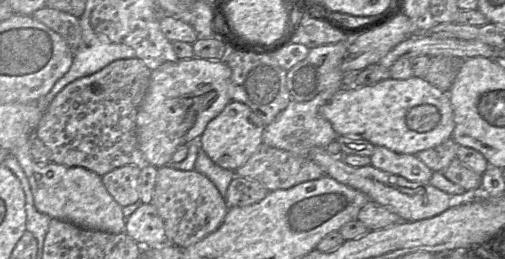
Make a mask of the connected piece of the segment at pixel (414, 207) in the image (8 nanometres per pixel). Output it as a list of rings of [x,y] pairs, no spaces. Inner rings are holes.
[[[313,147],[308,157],[317,163],[323,172],[339,183],[363,192],[369,200],[396,213],[401,221],[418,221],[437,216],[454,205],[451,195],[437,189],[429,183],[409,181],[372,165],[353,167],[344,163],[339,156],[332,156],[324,147]]]

